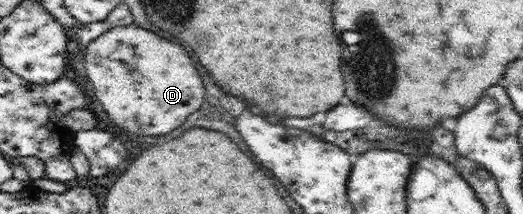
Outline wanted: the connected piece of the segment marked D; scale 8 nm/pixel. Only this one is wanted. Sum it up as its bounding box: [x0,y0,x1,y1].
[86,23,204,135]

